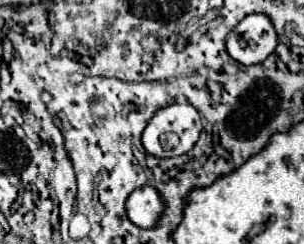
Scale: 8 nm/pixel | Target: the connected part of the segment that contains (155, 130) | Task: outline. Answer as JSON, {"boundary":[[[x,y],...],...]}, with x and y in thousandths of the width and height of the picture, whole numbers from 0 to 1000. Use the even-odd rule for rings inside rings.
{"boundary":[[[566,422],[553,439],[533,439],[507,463],[507,480],[487,496],[487,512],[467,549],[467,590],[487,635],[500,643],[579,643],[605,635],[618,602],[632,602],[664,537],[658,463],[632,430],[592,430]],[[533,545],[579,545],[592,561],[592,594],[579,611],[533,611],[526,553]]]}

